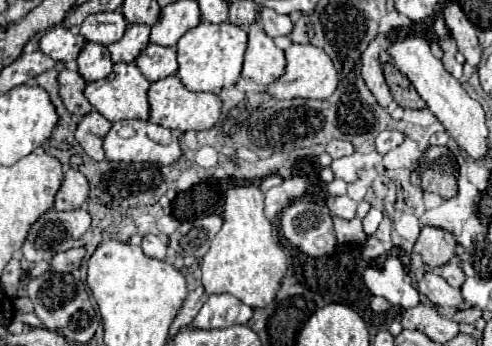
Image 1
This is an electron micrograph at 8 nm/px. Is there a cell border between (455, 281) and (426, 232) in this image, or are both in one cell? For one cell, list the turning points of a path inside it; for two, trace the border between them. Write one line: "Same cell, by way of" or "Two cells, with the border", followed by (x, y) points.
Two cells, with the border (438, 270), (441, 267), (443, 267), (443, 265), (446, 265), (452, 258), (454, 258), (454, 256), (458, 254)

